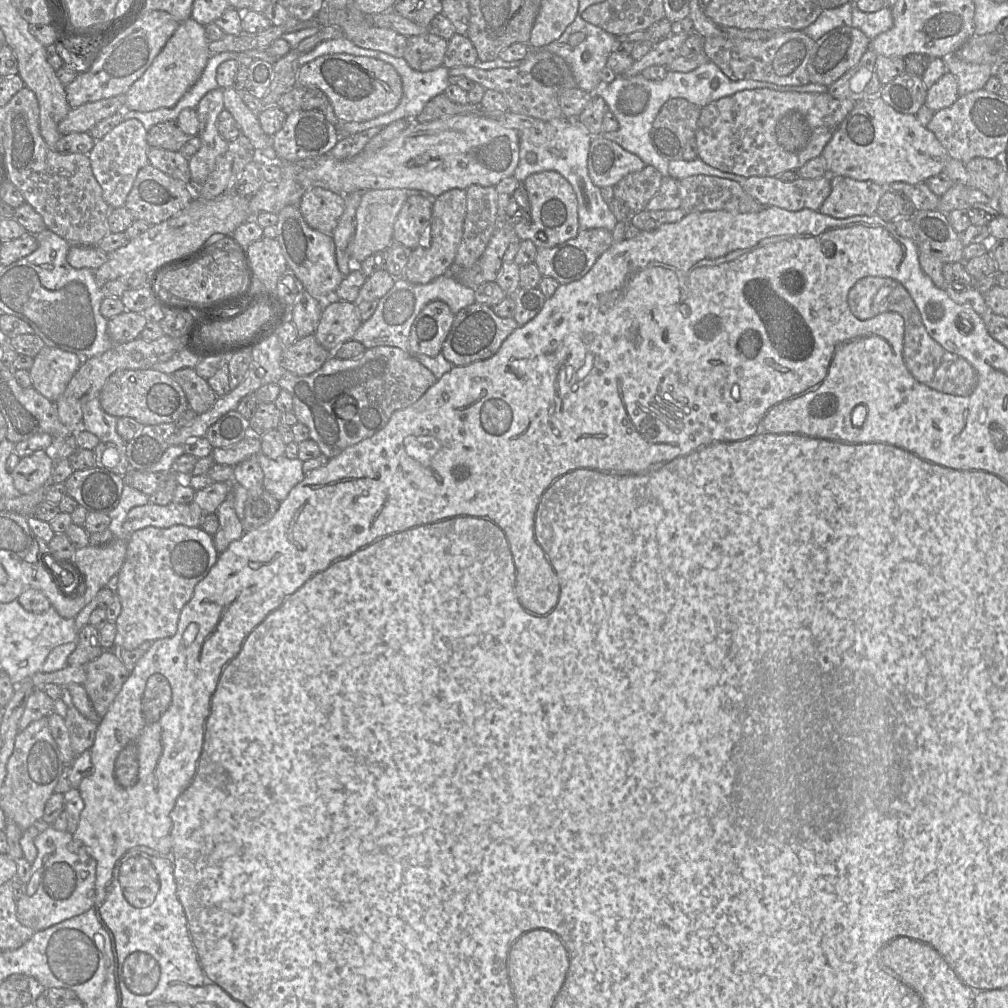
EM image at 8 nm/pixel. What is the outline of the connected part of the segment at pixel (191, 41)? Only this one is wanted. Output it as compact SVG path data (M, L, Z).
M192 17L181 22L151 65L126 92L126 108L149 112L175 106L200 78L210 58L209 42L205 25Z

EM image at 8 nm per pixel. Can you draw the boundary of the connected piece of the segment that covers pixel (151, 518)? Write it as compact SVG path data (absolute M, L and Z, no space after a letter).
M193 501L189 504L171 502L161 506L149 502L132 508L123 523L123 530L130 535L148 526L169 528L174 525L200 527L205 517L202 509Z

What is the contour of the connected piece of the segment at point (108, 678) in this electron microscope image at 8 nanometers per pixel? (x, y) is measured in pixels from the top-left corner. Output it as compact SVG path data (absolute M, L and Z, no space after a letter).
M116 649L104 650L98 658L87 663L85 668L86 680L83 683L83 686L88 694L94 710L101 718L106 714L110 705L120 692L123 683L129 675L129 671L124 666Z

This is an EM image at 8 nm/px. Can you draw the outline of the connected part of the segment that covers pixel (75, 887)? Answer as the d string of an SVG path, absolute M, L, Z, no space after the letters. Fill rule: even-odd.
M49 826L34 840L37 857L31 865L31 877L24 894L16 903L18 921L34 932L45 930L93 908L95 901L96 861L85 846L74 853L68 845L73 836Z

